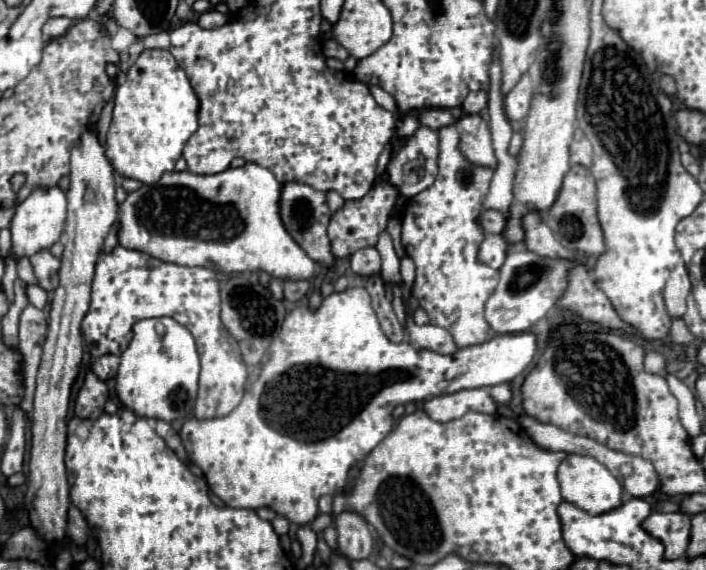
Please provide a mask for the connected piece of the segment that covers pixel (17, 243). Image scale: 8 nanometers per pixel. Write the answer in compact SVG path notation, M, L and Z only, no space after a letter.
M58 186L34 190L24 202L16 206L12 222L10 222L14 256L16 258L32 256L38 250L50 248L54 242L58 242L60 232L64 228L64 220L66 220L66 194Z

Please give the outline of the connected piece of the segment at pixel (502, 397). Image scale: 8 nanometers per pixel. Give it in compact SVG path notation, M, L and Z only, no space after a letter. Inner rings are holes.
M498 384L498 386L492 386L490 388L490 394L492 398L498 402L498 404L510 404L512 402L512 386L510 384Z

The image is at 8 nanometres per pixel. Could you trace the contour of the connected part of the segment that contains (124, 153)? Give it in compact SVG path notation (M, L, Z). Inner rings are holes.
M144 50L134 66L126 74L126 82L116 86L114 92L114 116L106 136L106 156L116 172L126 178L140 180L142 184L154 184L164 172L174 170L174 162L182 157L184 144L198 130L200 100L194 92L188 76L178 66L168 50Z

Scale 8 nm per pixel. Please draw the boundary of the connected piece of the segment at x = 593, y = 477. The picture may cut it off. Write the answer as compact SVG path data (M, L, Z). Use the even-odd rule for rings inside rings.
M570 454L558 468L558 480L562 488L562 496L566 502L578 506L580 510L598 516L606 514L622 504L622 486L620 482L610 474L610 470L594 460L592 456L580 456L580 454Z

